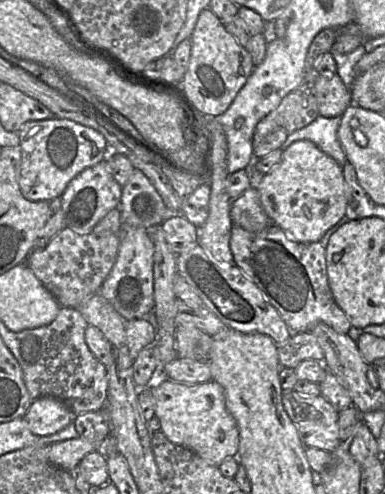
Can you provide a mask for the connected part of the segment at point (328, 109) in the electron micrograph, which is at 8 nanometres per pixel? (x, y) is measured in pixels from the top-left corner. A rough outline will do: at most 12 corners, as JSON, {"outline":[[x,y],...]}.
{"outline":[[313,74],[319,115],[341,117],[352,103],[338,74]]}

